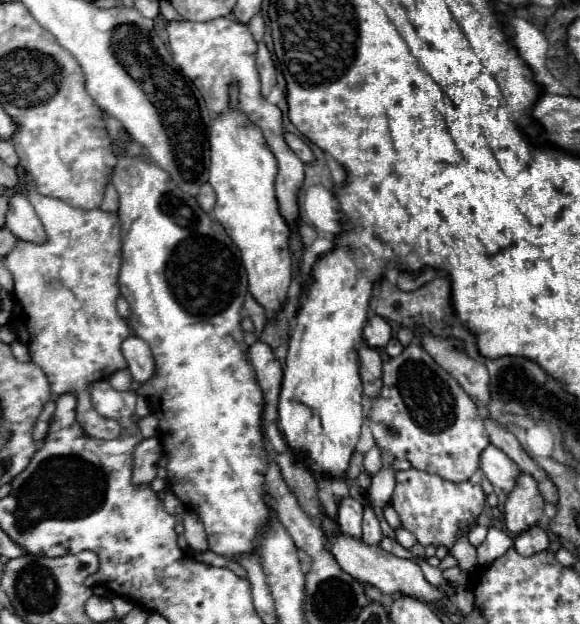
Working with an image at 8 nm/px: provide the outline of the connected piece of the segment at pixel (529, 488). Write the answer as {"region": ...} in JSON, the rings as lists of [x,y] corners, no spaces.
{"region":[[[520,473],[516,487],[508,493],[504,503],[504,519],[510,533],[518,535],[528,527],[538,523],[538,517],[544,513],[544,499],[540,495],[538,483],[530,473]]]}

